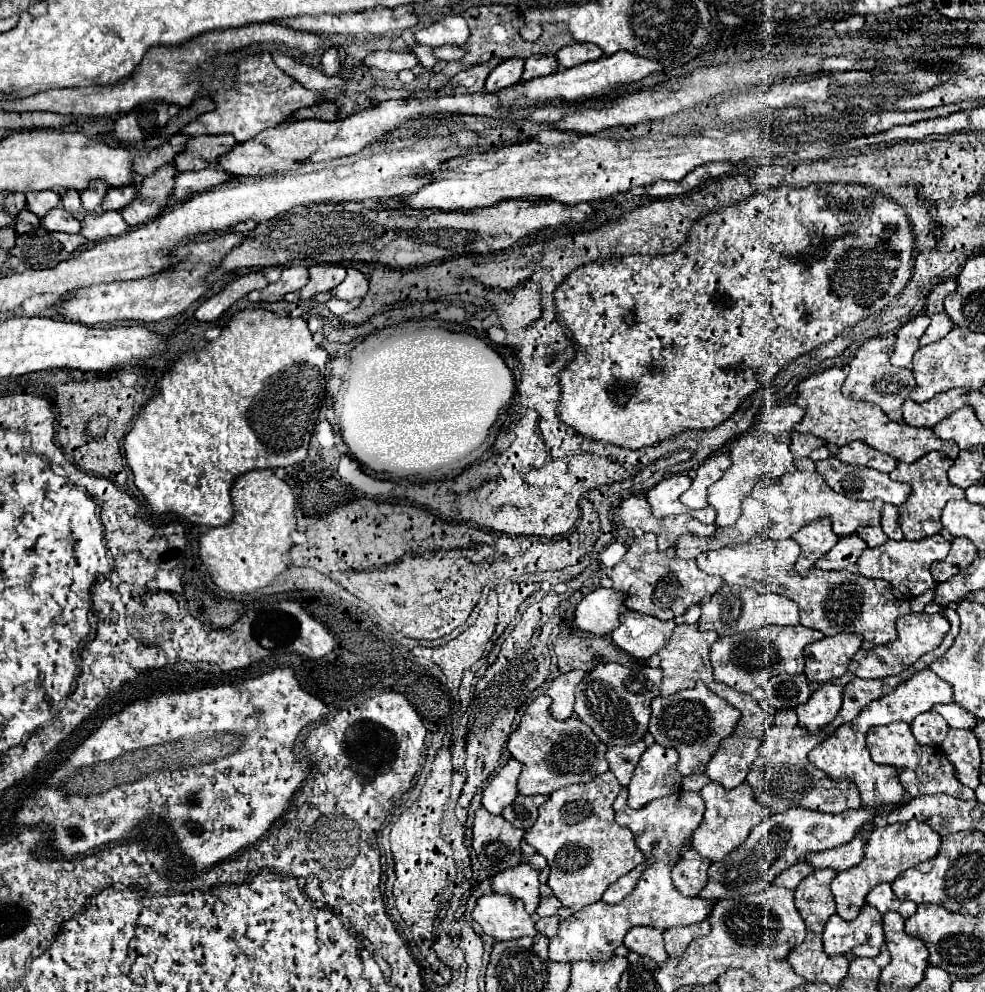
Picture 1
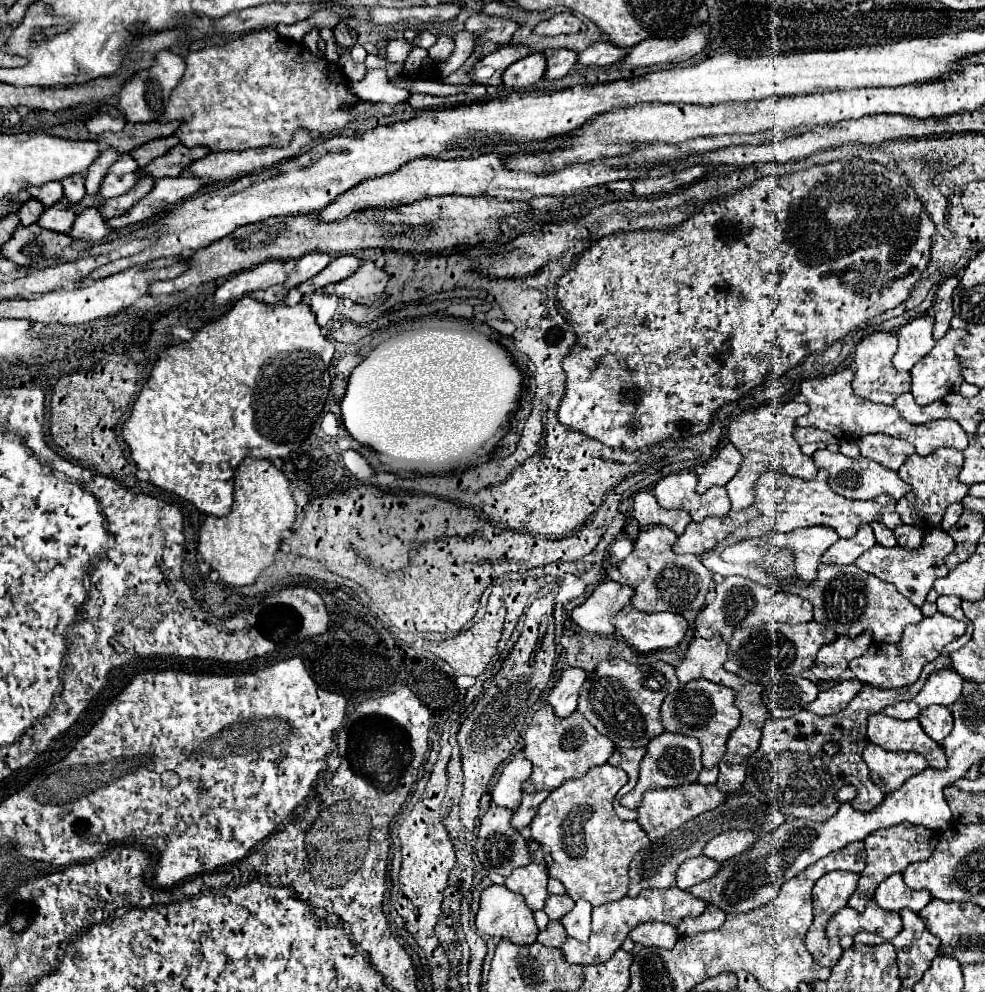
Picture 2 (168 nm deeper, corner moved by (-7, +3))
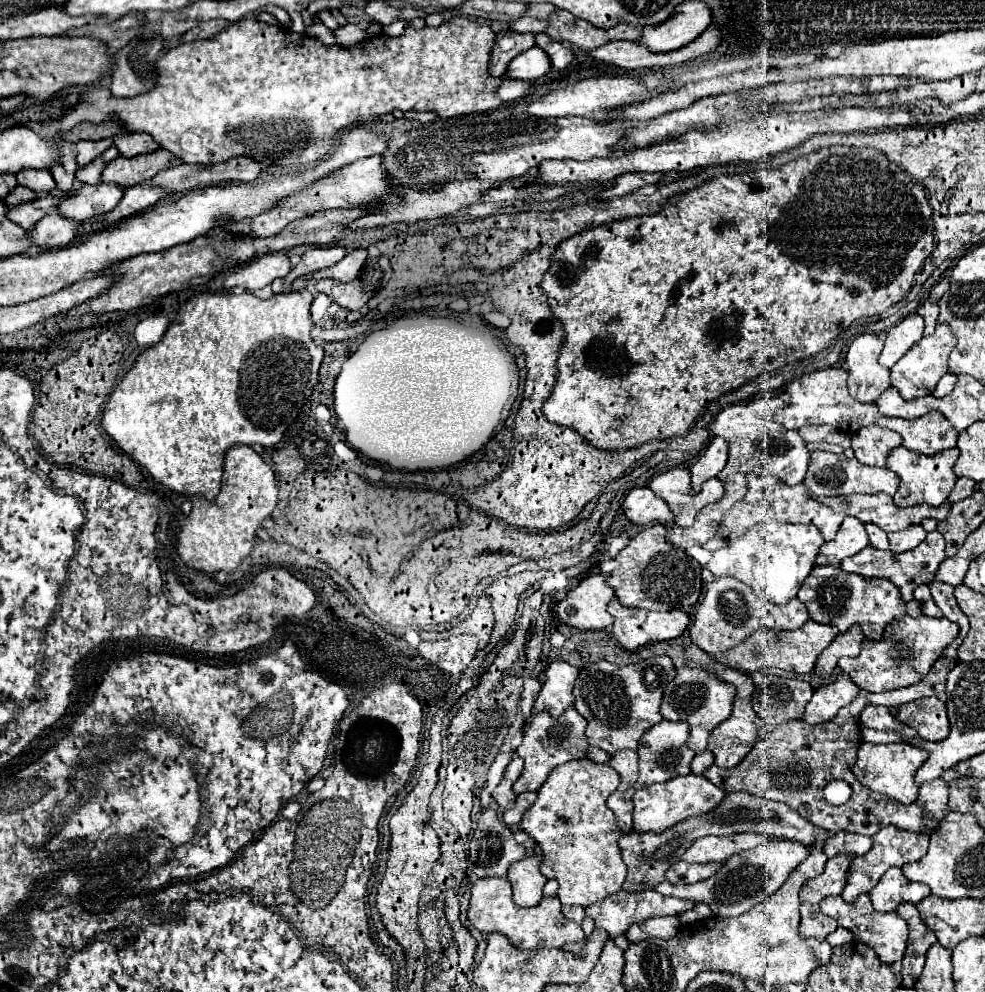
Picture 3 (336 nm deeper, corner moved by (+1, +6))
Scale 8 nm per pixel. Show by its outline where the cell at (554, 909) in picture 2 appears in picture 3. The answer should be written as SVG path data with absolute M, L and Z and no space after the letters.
M485 877L473 883L471 903L467 911L469 923L481 933L503 933L517 949L539 949L539 947L563 947L567 943L581 943L587 939L583 929L567 921L561 913L561 901L557 897L543 897L535 907L517 907L511 899L511 885L507 877Z

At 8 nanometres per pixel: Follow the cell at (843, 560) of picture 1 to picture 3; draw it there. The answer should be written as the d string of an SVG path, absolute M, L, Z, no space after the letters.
M845 517L837 531L837 537L821 545L821 551L815 563L817 565L839 565L843 559L857 555L867 545L869 545L869 539L867 539L863 523L855 517Z

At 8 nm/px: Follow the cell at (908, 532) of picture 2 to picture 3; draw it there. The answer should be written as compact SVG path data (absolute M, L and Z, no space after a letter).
M921 525L915 527L907 527L899 533L889 533L889 543L891 543L891 551L893 553L905 553L915 549L923 539L925 539L925 529Z

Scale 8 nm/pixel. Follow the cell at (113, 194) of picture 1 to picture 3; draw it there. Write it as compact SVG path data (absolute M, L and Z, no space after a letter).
M109 147L103 155L99 155L97 159L93 159L93 161L87 163L85 167L79 167L77 173L75 173L75 177L77 177L81 183L89 183L89 185L101 183L101 181L99 181L99 175L101 175L103 167L105 167L111 159L115 159L115 157L119 157L117 147Z

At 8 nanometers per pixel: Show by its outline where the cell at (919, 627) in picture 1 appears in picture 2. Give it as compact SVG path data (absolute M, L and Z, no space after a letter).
M937 612L929 618L923 618L919 624L907 626L901 642L895 646L893 644L877 644L877 642L871 644L863 656L849 662L849 668L857 680L861 680L863 684L877 686L877 688L899 688L899 686L913 684L919 678L923 664L935 660L943 646L947 646L949 642L953 642L965 634L965 628L967 626L963 622Z

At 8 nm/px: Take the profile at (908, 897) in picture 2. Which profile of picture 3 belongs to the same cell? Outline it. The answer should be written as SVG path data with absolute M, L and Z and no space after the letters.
M891 867L881 881L871 889L871 901L877 911L895 911L899 903L919 903L921 899L929 897L931 891L923 883L909 881L899 867Z

